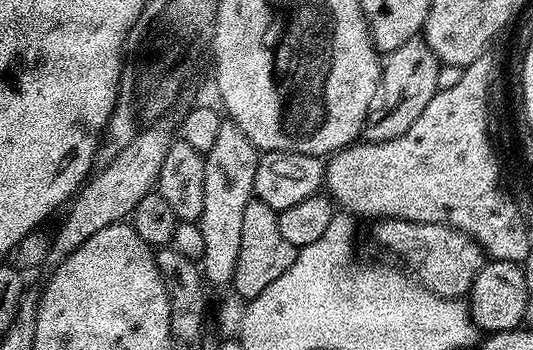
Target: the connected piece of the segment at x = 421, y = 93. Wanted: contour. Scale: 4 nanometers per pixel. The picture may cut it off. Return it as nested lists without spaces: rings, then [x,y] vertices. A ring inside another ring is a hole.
[[[420,36],[410,38],[398,50],[387,53],[380,69],[378,90],[374,94],[374,102],[370,102],[368,116],[364,119],[363,139],[370,144],[386,142],[390,138],[398,138],[398,134],[406,134],[415,120],[426,110],[430,98],[434,98],[438,84],[438,70],[441,62],[430,50],[430,46]]]

